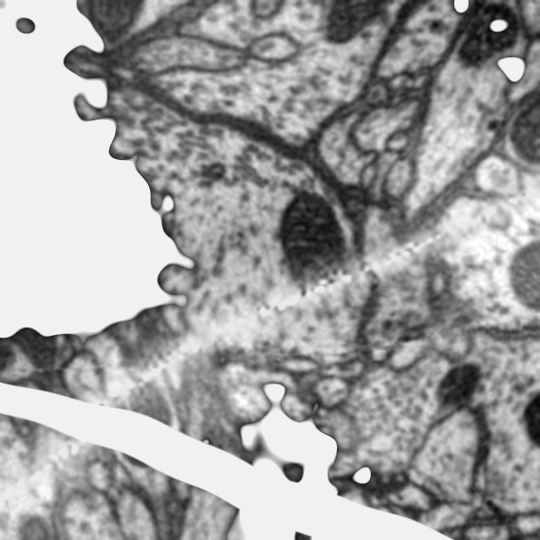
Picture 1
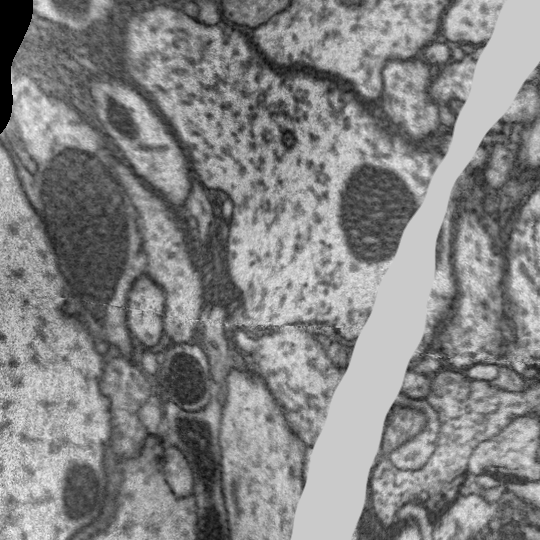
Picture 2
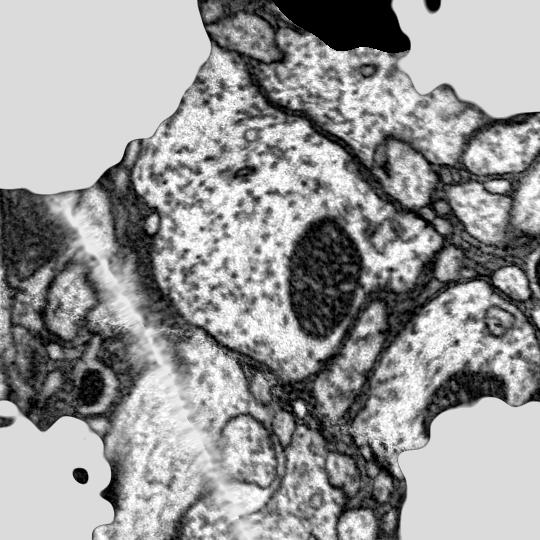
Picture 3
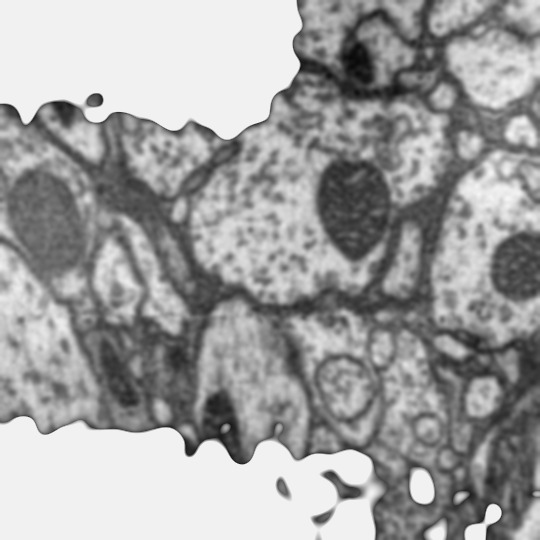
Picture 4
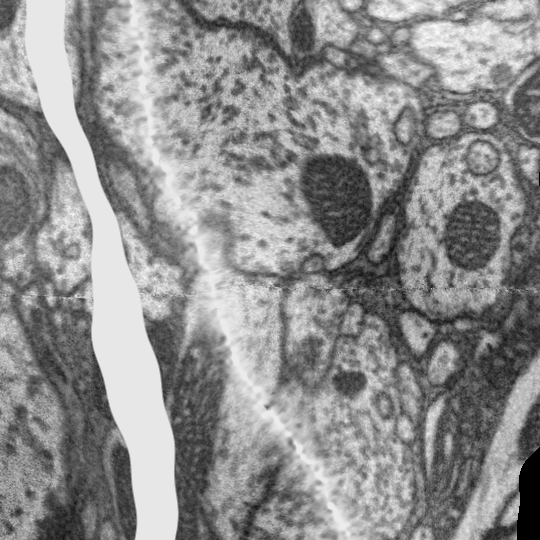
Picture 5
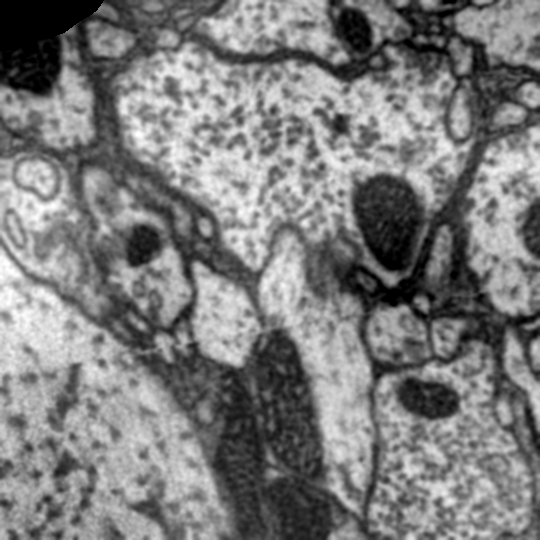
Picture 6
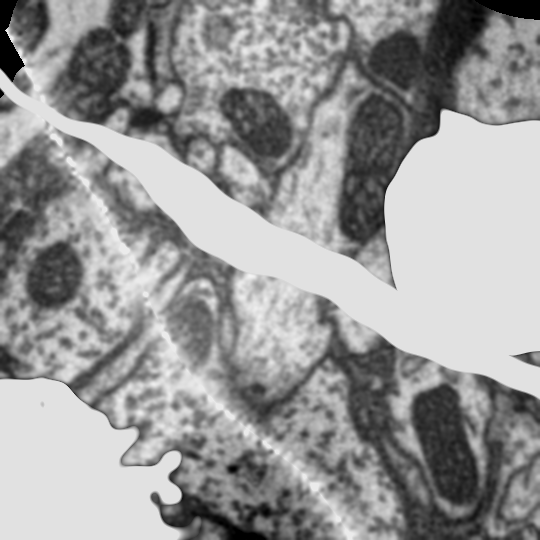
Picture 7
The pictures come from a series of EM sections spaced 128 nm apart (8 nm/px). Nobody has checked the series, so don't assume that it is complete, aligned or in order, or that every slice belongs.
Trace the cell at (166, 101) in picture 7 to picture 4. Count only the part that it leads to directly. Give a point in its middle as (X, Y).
(448, 460)

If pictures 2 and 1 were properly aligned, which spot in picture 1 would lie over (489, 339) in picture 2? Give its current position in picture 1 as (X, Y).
(411, 318)

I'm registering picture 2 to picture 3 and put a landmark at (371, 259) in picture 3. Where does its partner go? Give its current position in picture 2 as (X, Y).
(420, 189)

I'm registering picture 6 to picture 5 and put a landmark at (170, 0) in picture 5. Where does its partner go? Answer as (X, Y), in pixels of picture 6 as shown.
(189, 55)

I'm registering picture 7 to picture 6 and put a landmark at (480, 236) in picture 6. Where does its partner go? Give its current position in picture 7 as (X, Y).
(121, 302)

